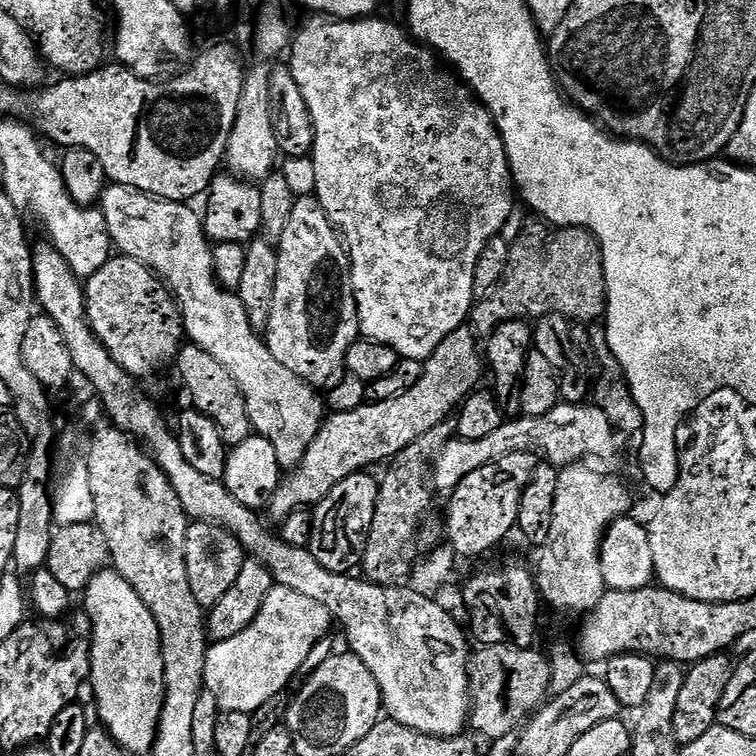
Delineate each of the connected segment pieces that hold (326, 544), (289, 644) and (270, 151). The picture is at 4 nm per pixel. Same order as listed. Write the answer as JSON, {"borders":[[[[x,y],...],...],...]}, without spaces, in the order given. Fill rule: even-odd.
{"borders":[[[[364,470],[350,474],[315,505],[307,549],[318,560],[318,566],[324,566],[326,570],[348,574],[361,567],[380,489],[377,477],[368,475],[372,474]]],[[[273,586],[269,592],[264,596],[262,606],[258,610],[258,614],[254,618],[254,622],[250,622],[250,626],[246,626],[246,630],[242,630],[240,634],[234,634],[232,638],[226,638],[225,640],[217,640],[209,647],[206,654],[206,662],[204,663],[204,688],[217,700],[217,706],[221,713],[227,714],[229,712],[242,712],[245,714],[251,714],[258,710],[264,702],[270,700],[279,692],[285,691],[295,677],[297,678],[300,671],[300,667],[305,662],[308,653],[312,650],[315,644],[324,636],[329,635],[330,617],[326,606],[318,606],[318,602],[314,602],[314,598],[306,598],[306,594],[298,594],[298,590],[290,590],[289,588],[281,588],[279,586]]],[[[247,73],[244,88],[241,90],[234,126],[228,135],[228,145],[224,148],[223,163],[228,164],[227,171],[237,178],[248,182],[263,182],[267,176],[273,175],[278,157],[274,126],[270,122],[270,100],[268,98],[268,82],[265,73]]]]}

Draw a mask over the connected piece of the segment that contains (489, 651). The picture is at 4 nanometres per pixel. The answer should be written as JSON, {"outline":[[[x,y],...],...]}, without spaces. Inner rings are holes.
{"outline":[[[511,643],[480,646],[471,653],[468,679],[471,685],[470,728],[481,732],[488,742],[509,737],[527,719],[529,713],[541,703],[540,691],[550,684],[550,672],[546,662],[531,647],[517,648]]]}

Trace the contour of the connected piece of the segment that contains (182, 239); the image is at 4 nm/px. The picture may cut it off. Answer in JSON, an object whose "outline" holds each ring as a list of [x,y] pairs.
{"outline":[[[109,183],[100,193],[98,211],[104,215],[108,227],[108,237],[112,240],[115,251],[121,256],[129,256],[145,266],[161,281],[168,283],[176,304],[180,307],[179,323],[182,332],[188,336],[195,347],[206,350],[214,362],[218,362],[230,374],[233,385],[238,389],[238,395],[248,415],[251,431],[258,436],[265,436],[274,448],[276,461],[281,469],[291,470],[302,458],[310,442],[316,436],[322,423],[322,400],[313,385],[305,384],[286,366],[282,366],[270,354],[268,345],[262,339],[257,329],[250,322],[248,311],[235,291],[221,287],[216,280],[215,268],[212,262],[213,245],[204,234],[204,221],[201,213],[196,212],[184,202],[160,200],[156,196],[147,196],[133,188],[121,184]]]}

